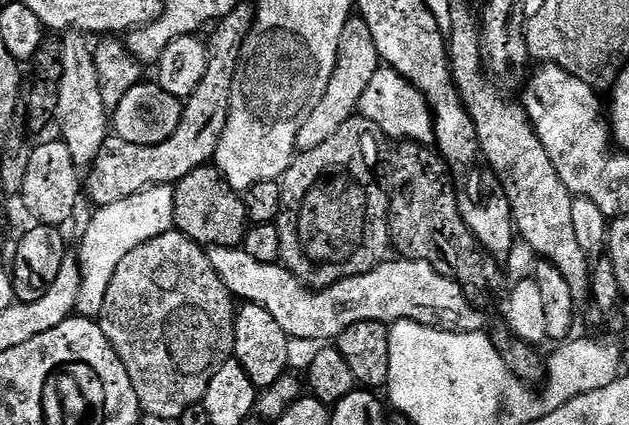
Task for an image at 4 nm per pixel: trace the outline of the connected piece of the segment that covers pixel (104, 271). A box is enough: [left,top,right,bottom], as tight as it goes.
[75,185,175,319]

